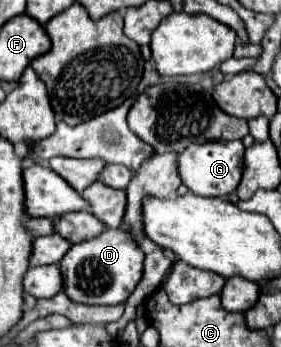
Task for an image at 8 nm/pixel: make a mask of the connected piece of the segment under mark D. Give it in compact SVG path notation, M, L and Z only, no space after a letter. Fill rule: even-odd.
M106 229L102 235L72 245L62 257L60 271L64 277L64 293L82 305L118 305L124 303L142 277L144 253L124 229Z

